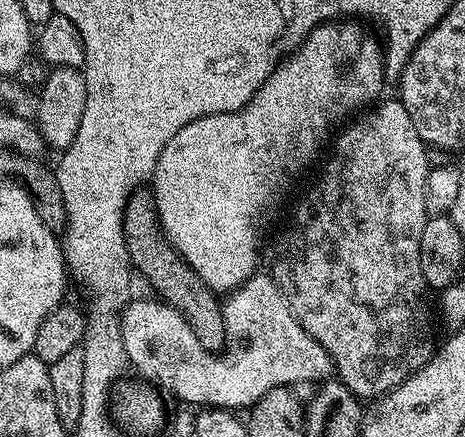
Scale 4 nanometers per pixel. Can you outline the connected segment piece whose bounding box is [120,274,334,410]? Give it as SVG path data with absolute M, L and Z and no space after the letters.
M253 274L245 284L242 284L239 288L227 293L226 299L222 304L222 311L224 314L224 338L226 343L223 352L219 354L208 352L200 345L198 338L194 338L194 330L189 326L188 319L186 319L178 309L172 307L171 304L166 304L159 298L151 298L152 300L139 300L139 298L133 299L120 316L122 338L124 339L124 345L126 346L129 365L131 365L133 369L136 367L137 372L148 379L145 381L147 381L149 385L163 390L169 397L171 397L170 395L177 396L177 398L184 403L181 405L192 406L188 404L200 404L196 406L227 408L229 410L241 410L240 408L244 408L243 410L251 409L253 404L257 404L258 401L260 401L262 394L266 394L270 390L274 390L281 386L297 386L296 384L302 383L303 380L316 380L315 382L320 382L325 378L331 377L334 372L332 355L330 355L329 352L326 351L326 349L322 347L322 345L320 345L301 324L299 324L299 322L296 321L296 315L292 313L290 306L285 302L284 295L280 293L280 288L275 280L272 279L271 275L260 275L261 274Z

